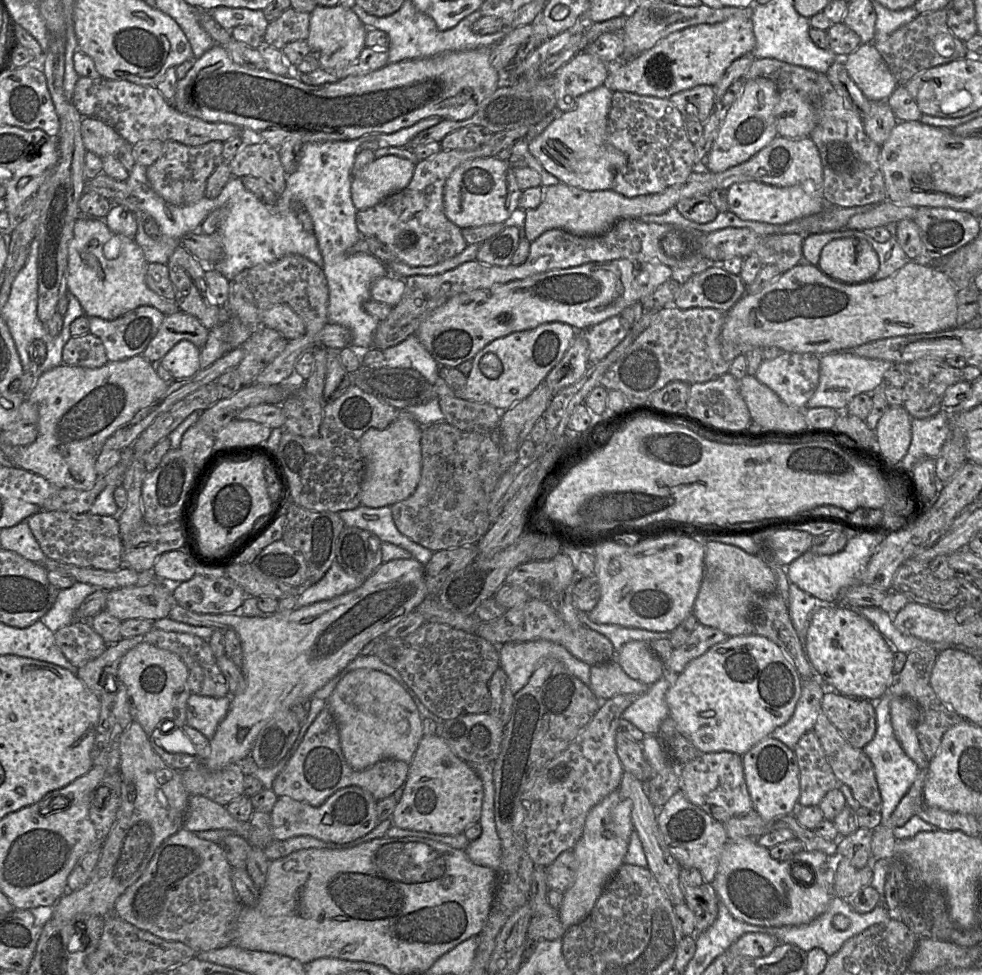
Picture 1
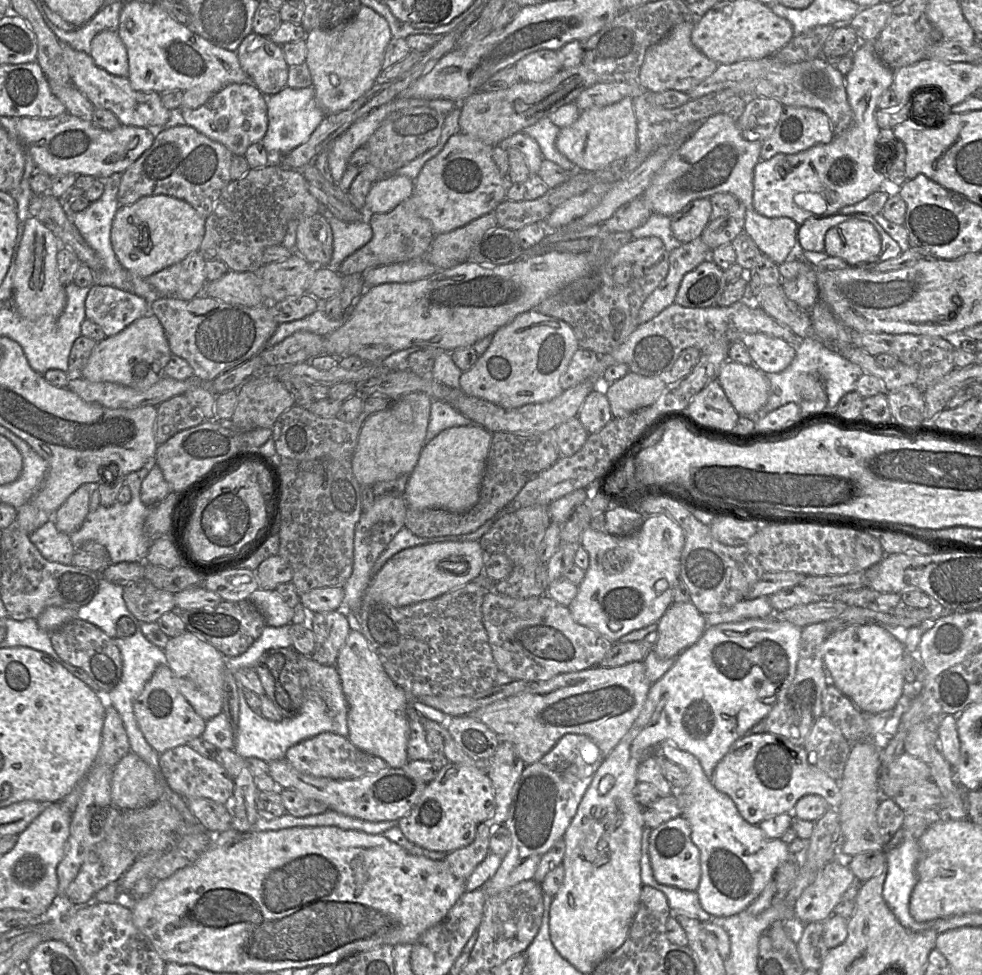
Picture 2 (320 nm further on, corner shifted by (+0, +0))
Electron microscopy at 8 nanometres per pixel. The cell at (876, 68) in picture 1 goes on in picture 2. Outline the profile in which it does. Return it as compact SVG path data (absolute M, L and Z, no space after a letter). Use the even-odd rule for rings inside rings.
M860 42L857 47L851 53L852 57L852 68L845 76L845 87L848 97L849 105L853 111L853 120L850 127L840 135L834 136L833 140L827 144L817 144L807 150L801 151L796 154L777 154L769 160L760 160L753 173L753 206L754 209L761 215L769 218L777 217L788 217L796 222L797 225L801 225L808 218L824 218L827 216L834 215L838 213L843 207L856 204L871 193L881 190L887 185L886 169L882 169L878 166L877 160L877 148L878 148L878 138L880 134L880 128L876 121L876 112L878 110L878 101L882 94L887 90L892 88L894 71L886 66L876 55L873 49L872 42Z

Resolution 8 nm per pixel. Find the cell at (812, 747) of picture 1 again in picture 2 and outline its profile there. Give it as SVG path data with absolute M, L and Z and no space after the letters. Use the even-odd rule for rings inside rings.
M822 715L812 726L803 747L807 751L809 763L839 783L851 745L839 729Z

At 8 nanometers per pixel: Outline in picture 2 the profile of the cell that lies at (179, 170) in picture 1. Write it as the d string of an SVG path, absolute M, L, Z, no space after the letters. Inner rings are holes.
M186 124L154 129L153 144L124 172L117 194L120 206L145 196L164 194L185 200L204 218L213 211L222 190L232 181L233 153Z

